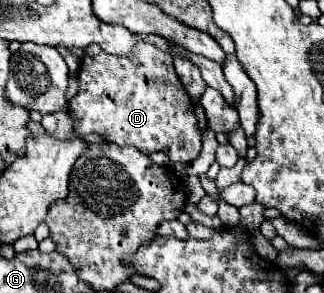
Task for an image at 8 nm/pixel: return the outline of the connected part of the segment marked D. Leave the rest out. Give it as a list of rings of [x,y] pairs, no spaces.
[[[145,41],[137,45],[137,57],[113,57],[101,53],[97,45],[91,45],[85,49],[85,53],[87,55],[83,57],[79,71],[79,93],[69,101],[69,113],[73,109],[71,115],[79,135],[85,137],[89,133],[99,133],[111,143],[133,145],[145,155],[165,151],[175,163],[191,163],[197,159],[201,153],[201,131],[197,127],[193,103],[189,101],[189,95],[173,69],[173,59],[169,53],[163,53]]]

